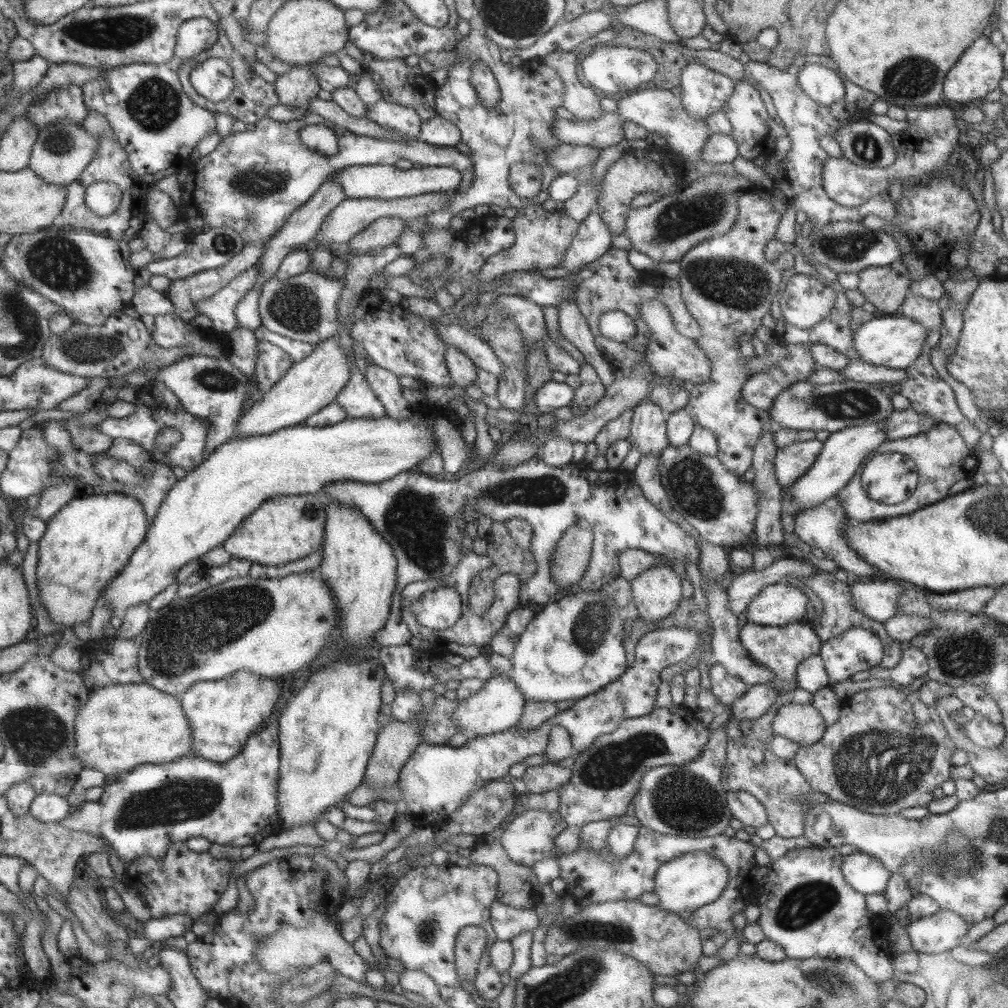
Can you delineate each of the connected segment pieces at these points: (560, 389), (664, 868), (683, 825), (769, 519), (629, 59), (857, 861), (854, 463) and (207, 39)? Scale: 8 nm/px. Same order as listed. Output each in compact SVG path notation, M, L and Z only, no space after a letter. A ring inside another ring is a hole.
M554 380L546 382L542 388L535 390L534 403L544 413L567 413L574 406L575 390L564 382Z
M686 853L660 865L654 882L654 894L660 898L664 911L680 916L694 913L698 908L714 902L728 886L728 868L707 853Z
M723 724L709 734L708 742L702 746L702 754L692 762L680 766L664 764L647 770L632 802L636 807L635 818L639 824L671 836L722 834L733 816L727 804L727 791L721 782L723 766L727 761L728 739Z
M764 432L761 438L758 438L753 451L753 468L755 479L753 480L756 494L758 494L758 514L754 528L755 536L758 544L762 547L770 547L784 542L784 527L781 520L782 512L782 487L776 478L774 470L774 457L778 452L777 444L775 444L775 432Z
M610 43L598 46L586 55L581 64L586 82L614 97L640 90L640 86L653 80L656 72L661 69L649 52L624 46L613 46Z
M859 851L843 858L842 872L846 882L865 895L884 893L891 876L876 858Z
M886 419L858 427L851 426L830 434L812 467L808 468L806 473L798 477L796 482L789 486L790 494L793 498L796 498L794 502L796 502L800 512L808 510L808 508L814 508L814 506L822 504L829 498L836 497L838 490L844 488L862 464L887 441L884 429L885 422Z
M204 17L183 21L178 44L196 44L196 54L211 50L217 42L217 24Z

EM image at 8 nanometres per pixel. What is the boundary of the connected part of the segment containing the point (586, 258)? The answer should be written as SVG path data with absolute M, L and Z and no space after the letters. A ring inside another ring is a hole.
M598 209L593 210L579 223L577 235L564 253L561 267L568 273L576 272L582 264L598 260L613 246L613 235Z

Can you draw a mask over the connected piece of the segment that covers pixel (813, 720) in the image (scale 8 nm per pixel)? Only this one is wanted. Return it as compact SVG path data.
M786 704L774 717L774 735L783 736L800 747L818 742L827 724L813 704Z

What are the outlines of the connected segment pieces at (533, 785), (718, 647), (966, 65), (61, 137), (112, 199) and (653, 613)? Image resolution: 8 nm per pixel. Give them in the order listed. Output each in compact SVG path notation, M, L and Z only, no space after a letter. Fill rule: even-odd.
M552 763L527 766L525 772L523 782L527 785L529 793L533 795L541 795L558 789L568 783L573 775L573 770L570 768L563 768Z
M720 583L716 584L712 589L704 590L704 596L707 598L706 612L713 626L713 634L711 641L712 654L716 663L722 664L730 674L738 676L747 685L752 686L758 683L771 683L775 685L777 682L776 674L772 670L766 668L756 662L752 656L749 656L748 650L744 648L738 636L738 616L734 616L728 608L728 592L721 589Z
M982 35L964 50L958 62L948 71L944 80L944 96L947 101L972 104L972 100L986 98L988 92L1000 87L1004 76L1004 61L1002 61L1002 47L994 45L988 37Z
M70 119L58 120L56 123L44 125L39 130L38 138L32 147L29 167L47 183L66 187L77 180L82 170L88 166L88 162L94 158L96 146L98 146L98 139L88 133L82 127L82 123L76 123Z
M98 181L86 188L84 203L98 216L112 214L120 205L123 194L118 185Z
M666 563L648 567L631 581L631 589L639 618L650 622L670 616L683 599L682 580Z

